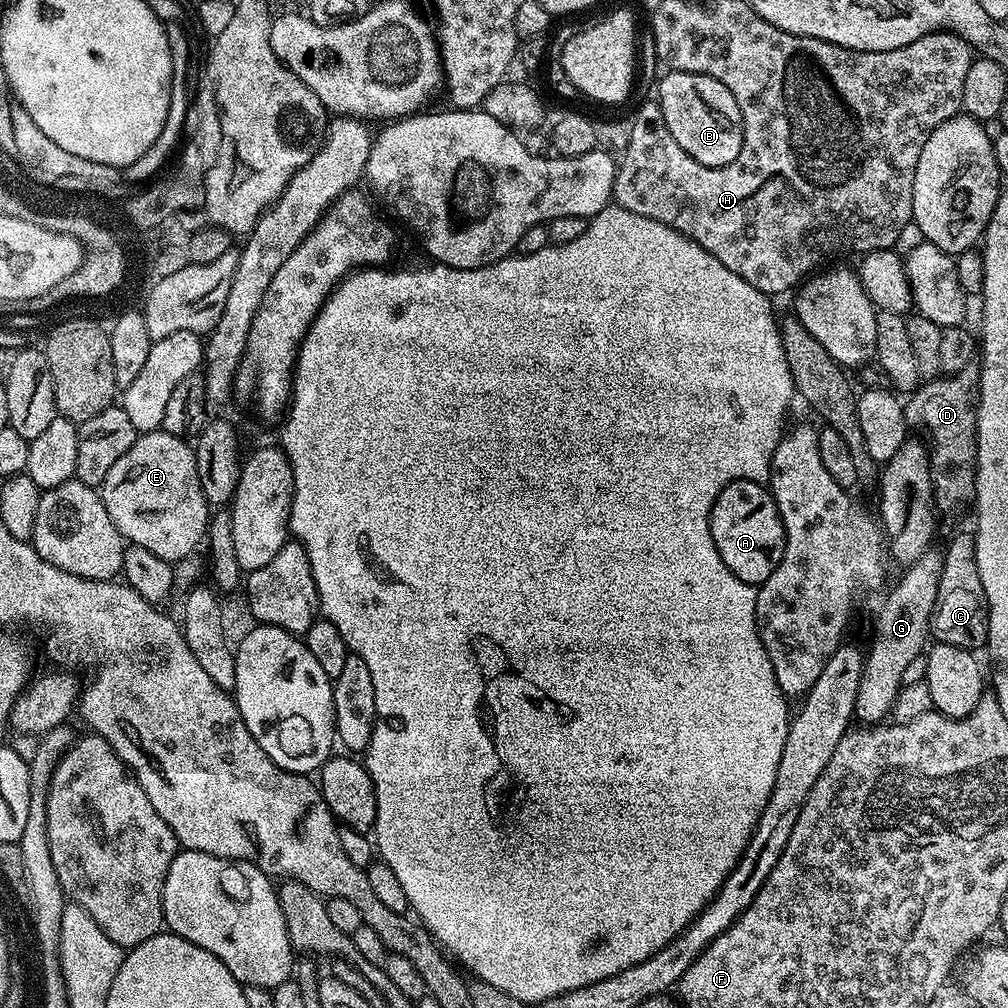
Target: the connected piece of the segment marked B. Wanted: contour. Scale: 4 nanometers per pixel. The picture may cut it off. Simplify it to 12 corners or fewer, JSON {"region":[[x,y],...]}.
{"region":[[665,71],[660,119],[695,161],[738,158],[744,119],[722,82]]}

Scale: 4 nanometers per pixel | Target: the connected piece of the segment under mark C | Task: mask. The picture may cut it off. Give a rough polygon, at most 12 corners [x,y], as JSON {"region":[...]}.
{"region":[[975,535],[943,553],[931,635],[983,649],[988,603]]}

